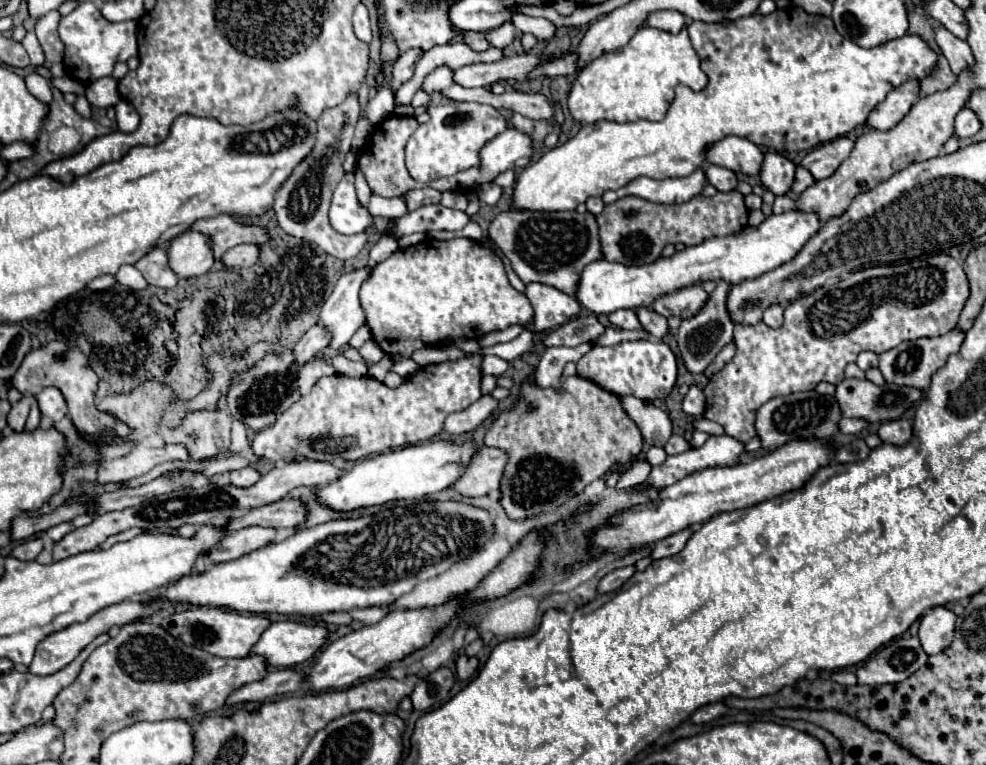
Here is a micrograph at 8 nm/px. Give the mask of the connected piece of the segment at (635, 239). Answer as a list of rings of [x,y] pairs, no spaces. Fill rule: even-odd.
[[[737,190],[717,192],[713,198],[695,196],[683,204],[653,204],[649,200],[627,196],[613,204],[597,216],[603,258],[621,264],[647,264],[661,256],[665,244],[685,244],[693,246],[713,236],[727,236],[739,232],[747,226],[749,210],[745,206],[745,196]]]

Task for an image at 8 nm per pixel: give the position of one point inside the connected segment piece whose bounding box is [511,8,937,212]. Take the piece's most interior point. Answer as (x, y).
(789, 81)

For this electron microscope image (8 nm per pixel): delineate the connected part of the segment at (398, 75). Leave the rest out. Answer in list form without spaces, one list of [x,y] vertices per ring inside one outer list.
[[[411,50],[411,52],[405,52],[405,54],[399,56],[399,60],[393,66],[393,76],[391,76],[391,82],[389,82],[393,92],[397,92],[413,76],[415,64],[421,56],[423,56],[423,52],[419,52],[419,50]]]

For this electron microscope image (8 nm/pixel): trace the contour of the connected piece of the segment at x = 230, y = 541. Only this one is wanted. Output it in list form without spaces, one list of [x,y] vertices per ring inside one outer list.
[[[247,526],[237,532],[231,532],[231,536],[227,536],[227,540],[223,540],[223,544],[219,544],[219,548],[215,548],[215,552],[211,552],[211,556],[207,558],[217,564],[237,560],[263,546],[269,546],[271,542],[275,542],[275,536],[277,536],[275,528]]]

